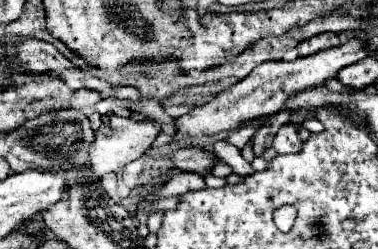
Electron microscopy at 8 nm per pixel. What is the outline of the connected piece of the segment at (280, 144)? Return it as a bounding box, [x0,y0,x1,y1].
[273,125,303,153]

